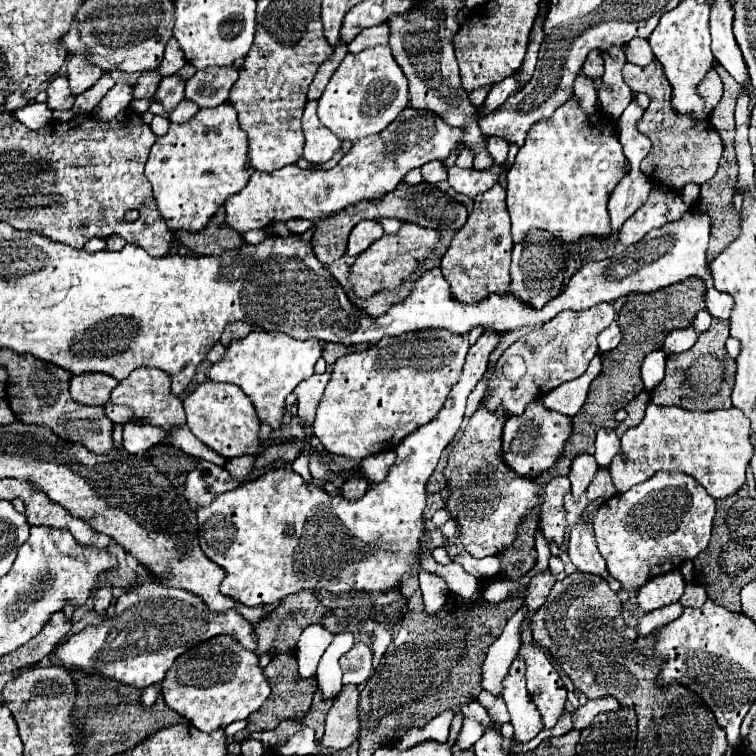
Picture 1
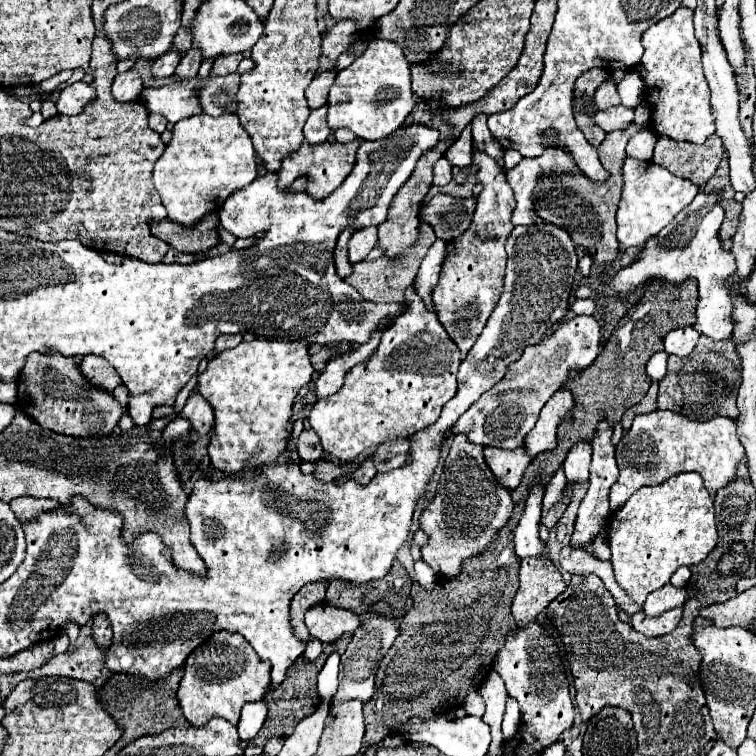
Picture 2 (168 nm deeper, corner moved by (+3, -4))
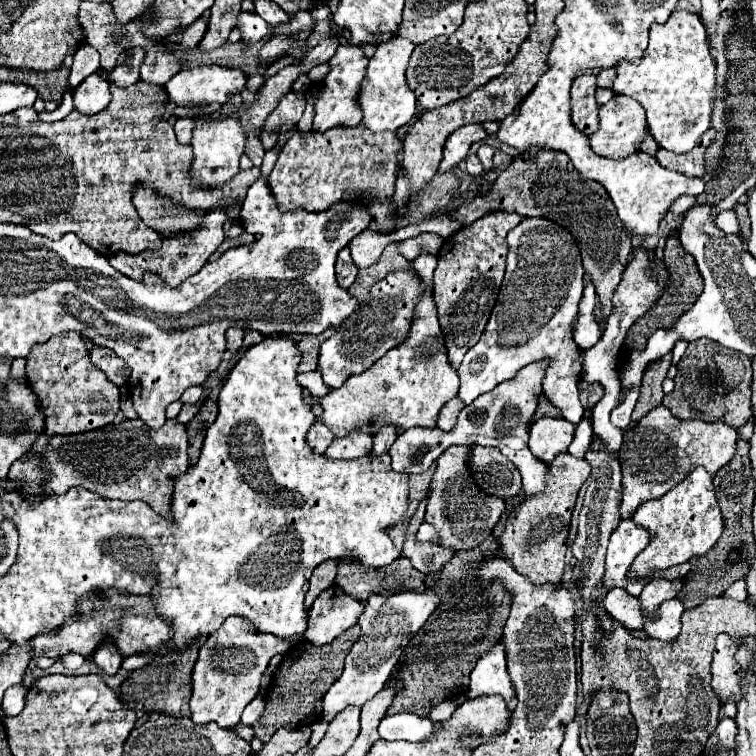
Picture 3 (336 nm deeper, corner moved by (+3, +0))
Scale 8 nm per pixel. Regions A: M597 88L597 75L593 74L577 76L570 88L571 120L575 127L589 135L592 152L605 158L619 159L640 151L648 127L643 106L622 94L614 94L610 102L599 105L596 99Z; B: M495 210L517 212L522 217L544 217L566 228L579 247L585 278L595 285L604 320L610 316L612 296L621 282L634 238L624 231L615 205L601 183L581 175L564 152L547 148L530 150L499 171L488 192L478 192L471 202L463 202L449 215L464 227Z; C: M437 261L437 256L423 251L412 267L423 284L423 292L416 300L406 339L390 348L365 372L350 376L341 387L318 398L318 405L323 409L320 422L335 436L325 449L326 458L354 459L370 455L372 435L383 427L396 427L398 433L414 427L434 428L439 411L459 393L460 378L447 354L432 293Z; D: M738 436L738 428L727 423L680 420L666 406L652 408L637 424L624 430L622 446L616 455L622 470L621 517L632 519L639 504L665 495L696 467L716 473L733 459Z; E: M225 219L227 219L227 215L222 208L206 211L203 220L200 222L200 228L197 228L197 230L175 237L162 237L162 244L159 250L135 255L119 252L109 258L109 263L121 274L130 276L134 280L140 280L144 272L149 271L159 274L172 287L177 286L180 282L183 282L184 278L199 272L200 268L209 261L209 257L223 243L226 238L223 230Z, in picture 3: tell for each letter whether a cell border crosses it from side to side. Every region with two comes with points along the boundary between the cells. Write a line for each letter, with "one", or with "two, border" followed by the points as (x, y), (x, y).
A: two, border (600, 105), (597, 113), (597, 128), (589, 135)
B: one
C: two, border (371, 435), (364, 431), (355, 431), (335, 438)
D: one
E: one

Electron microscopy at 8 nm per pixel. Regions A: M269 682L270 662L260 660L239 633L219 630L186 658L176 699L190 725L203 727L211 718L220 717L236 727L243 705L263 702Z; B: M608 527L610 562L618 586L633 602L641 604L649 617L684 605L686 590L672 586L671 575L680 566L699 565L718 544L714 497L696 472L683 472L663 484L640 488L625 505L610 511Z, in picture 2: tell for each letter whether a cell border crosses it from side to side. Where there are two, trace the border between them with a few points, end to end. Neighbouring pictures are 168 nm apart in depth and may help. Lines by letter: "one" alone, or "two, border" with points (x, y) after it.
A: one
B: two, border (669, 583), (654, 589), (644, 599), (643, 605)

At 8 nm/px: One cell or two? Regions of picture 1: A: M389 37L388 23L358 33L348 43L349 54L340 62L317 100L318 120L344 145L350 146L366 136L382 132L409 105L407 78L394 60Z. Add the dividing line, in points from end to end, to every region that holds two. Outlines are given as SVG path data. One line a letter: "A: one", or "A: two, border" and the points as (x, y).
A: two, border (388, 45), (370, 46), (356, 53), (349, 53)

